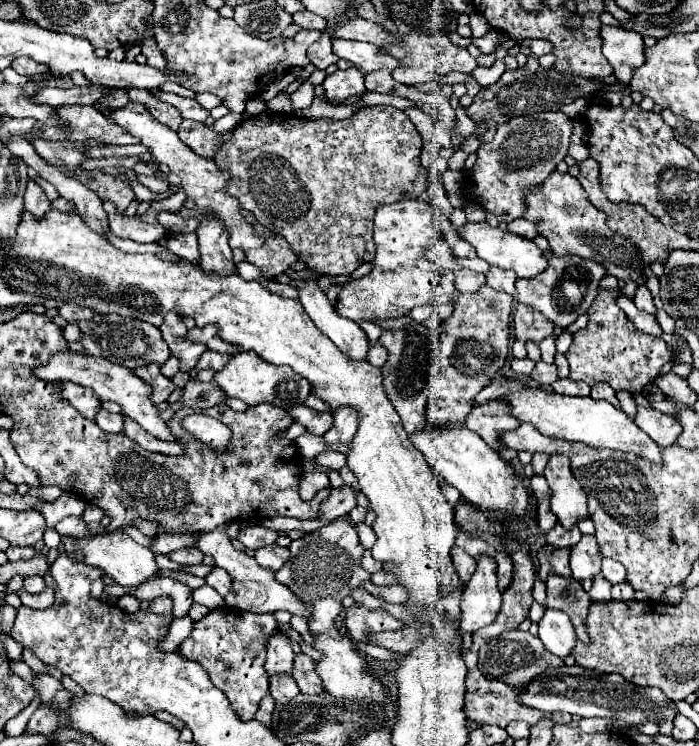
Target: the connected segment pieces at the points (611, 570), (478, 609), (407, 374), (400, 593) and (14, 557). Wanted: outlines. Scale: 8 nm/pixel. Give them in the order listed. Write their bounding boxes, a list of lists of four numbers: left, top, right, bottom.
[[601,559,625,585],[461,555,501,633],[381,327,437,433],[367,583,409,603],[5,547,37,561]]

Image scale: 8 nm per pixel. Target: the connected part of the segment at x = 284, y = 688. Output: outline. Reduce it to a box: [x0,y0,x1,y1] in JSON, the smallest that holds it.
[269,677,299,705]

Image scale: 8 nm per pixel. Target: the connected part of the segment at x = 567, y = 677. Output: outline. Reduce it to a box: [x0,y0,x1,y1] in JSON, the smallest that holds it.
[517,665,677,723]

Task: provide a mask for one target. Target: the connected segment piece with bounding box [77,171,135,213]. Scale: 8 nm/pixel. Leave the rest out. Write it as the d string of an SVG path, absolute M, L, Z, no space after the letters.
M79 171L77 179L87 185L101 201L111 201L117 213L123 213L131 201L135 201L133 189L119 177L105 175L101 171Z

